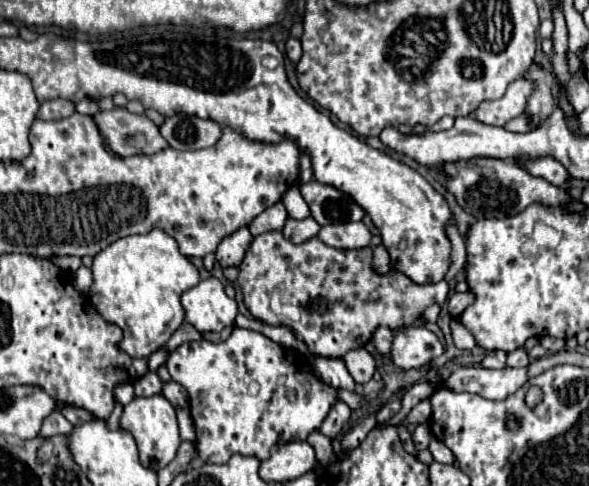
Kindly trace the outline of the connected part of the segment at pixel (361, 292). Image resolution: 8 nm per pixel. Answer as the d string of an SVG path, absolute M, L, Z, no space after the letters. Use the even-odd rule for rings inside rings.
M276 230L274 232L264 232L264 234L260 234L252 240L252 244L250 244L242 264L240 264L238 284L240 284L242 294L244 294L244 306L250 310L250 314L254 318L258 318L262 322L268 322L268 324L274 324L274 326L286 324L286 326L294 328L296 338L306 342L308 348L312 350L312 354L324 356L324 358L342 358L348 350L364 346L366 340L370 342L374 330L382 322L382 316L384 316L384 326L386 328L400 330L400 328L406 328L406 326L414 324L416 320L420 320L424 310L430 304L446 302L446 298L450 294L450 286L448 286L446 280L416 284L408 276L404 276L400 270L396 270L392 264L390 264L388 274L378 274L372 268L372 246L364 246L364 248L358 248L358 250L340 250L340 248L326 246L318 238L310 238L302 244L292 244ZM274 288L280 290L284 302L294 300L296 304L300 304L302 318L298 322L290 322L284 316L278 316L270 310L270 296L272 296Z

